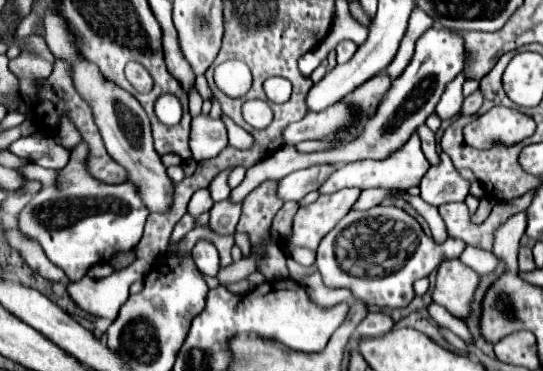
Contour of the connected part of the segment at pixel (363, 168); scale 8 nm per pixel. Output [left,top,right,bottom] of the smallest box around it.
[320,132,430,194]

